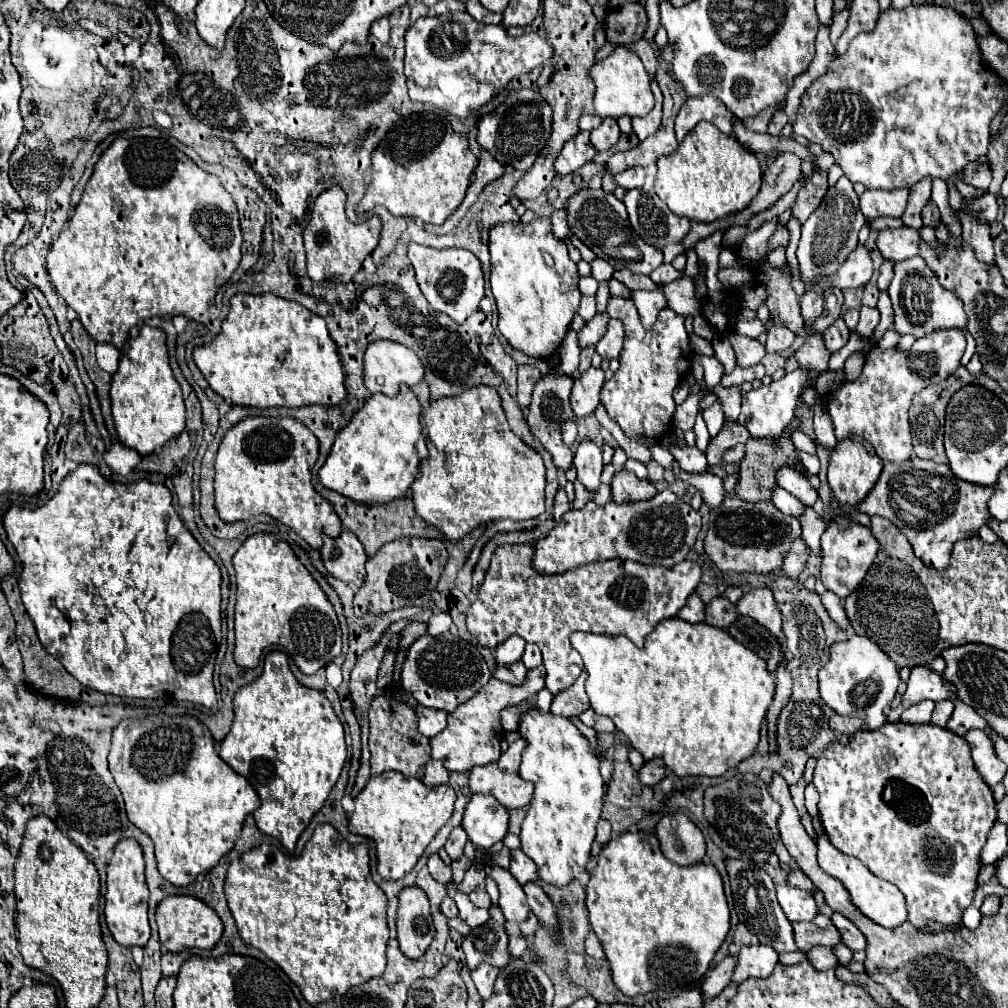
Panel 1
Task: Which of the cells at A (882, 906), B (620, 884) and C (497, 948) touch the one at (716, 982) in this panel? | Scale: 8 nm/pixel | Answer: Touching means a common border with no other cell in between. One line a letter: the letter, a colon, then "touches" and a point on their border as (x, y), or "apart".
A: apart
B: touches (704, 976)
C: apart

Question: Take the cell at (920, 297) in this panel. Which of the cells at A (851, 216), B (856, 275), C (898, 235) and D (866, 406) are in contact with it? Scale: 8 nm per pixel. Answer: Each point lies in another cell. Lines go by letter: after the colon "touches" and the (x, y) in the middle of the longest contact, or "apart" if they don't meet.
A: apart
B: apart
C: touches (907, 259)
D: touches (949, 329)

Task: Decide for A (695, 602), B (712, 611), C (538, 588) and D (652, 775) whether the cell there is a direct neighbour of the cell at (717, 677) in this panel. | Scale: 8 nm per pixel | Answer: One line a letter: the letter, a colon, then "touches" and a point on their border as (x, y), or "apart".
A: touches (689, 621)
B: touches (714, 625)
C: touches (612, 634)
D: touches (662, 759)

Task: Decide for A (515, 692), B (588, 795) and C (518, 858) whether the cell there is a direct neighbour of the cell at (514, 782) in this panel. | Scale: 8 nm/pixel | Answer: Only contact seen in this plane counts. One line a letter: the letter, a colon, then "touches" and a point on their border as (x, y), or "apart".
A: touches (487, 763)
B: touches (523, 777)
C: apart

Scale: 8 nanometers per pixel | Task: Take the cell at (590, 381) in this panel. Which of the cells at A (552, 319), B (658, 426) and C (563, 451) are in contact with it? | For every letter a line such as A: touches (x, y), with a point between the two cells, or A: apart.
A: apart
B: touches (600, 391)
C: touches (570, 400)

